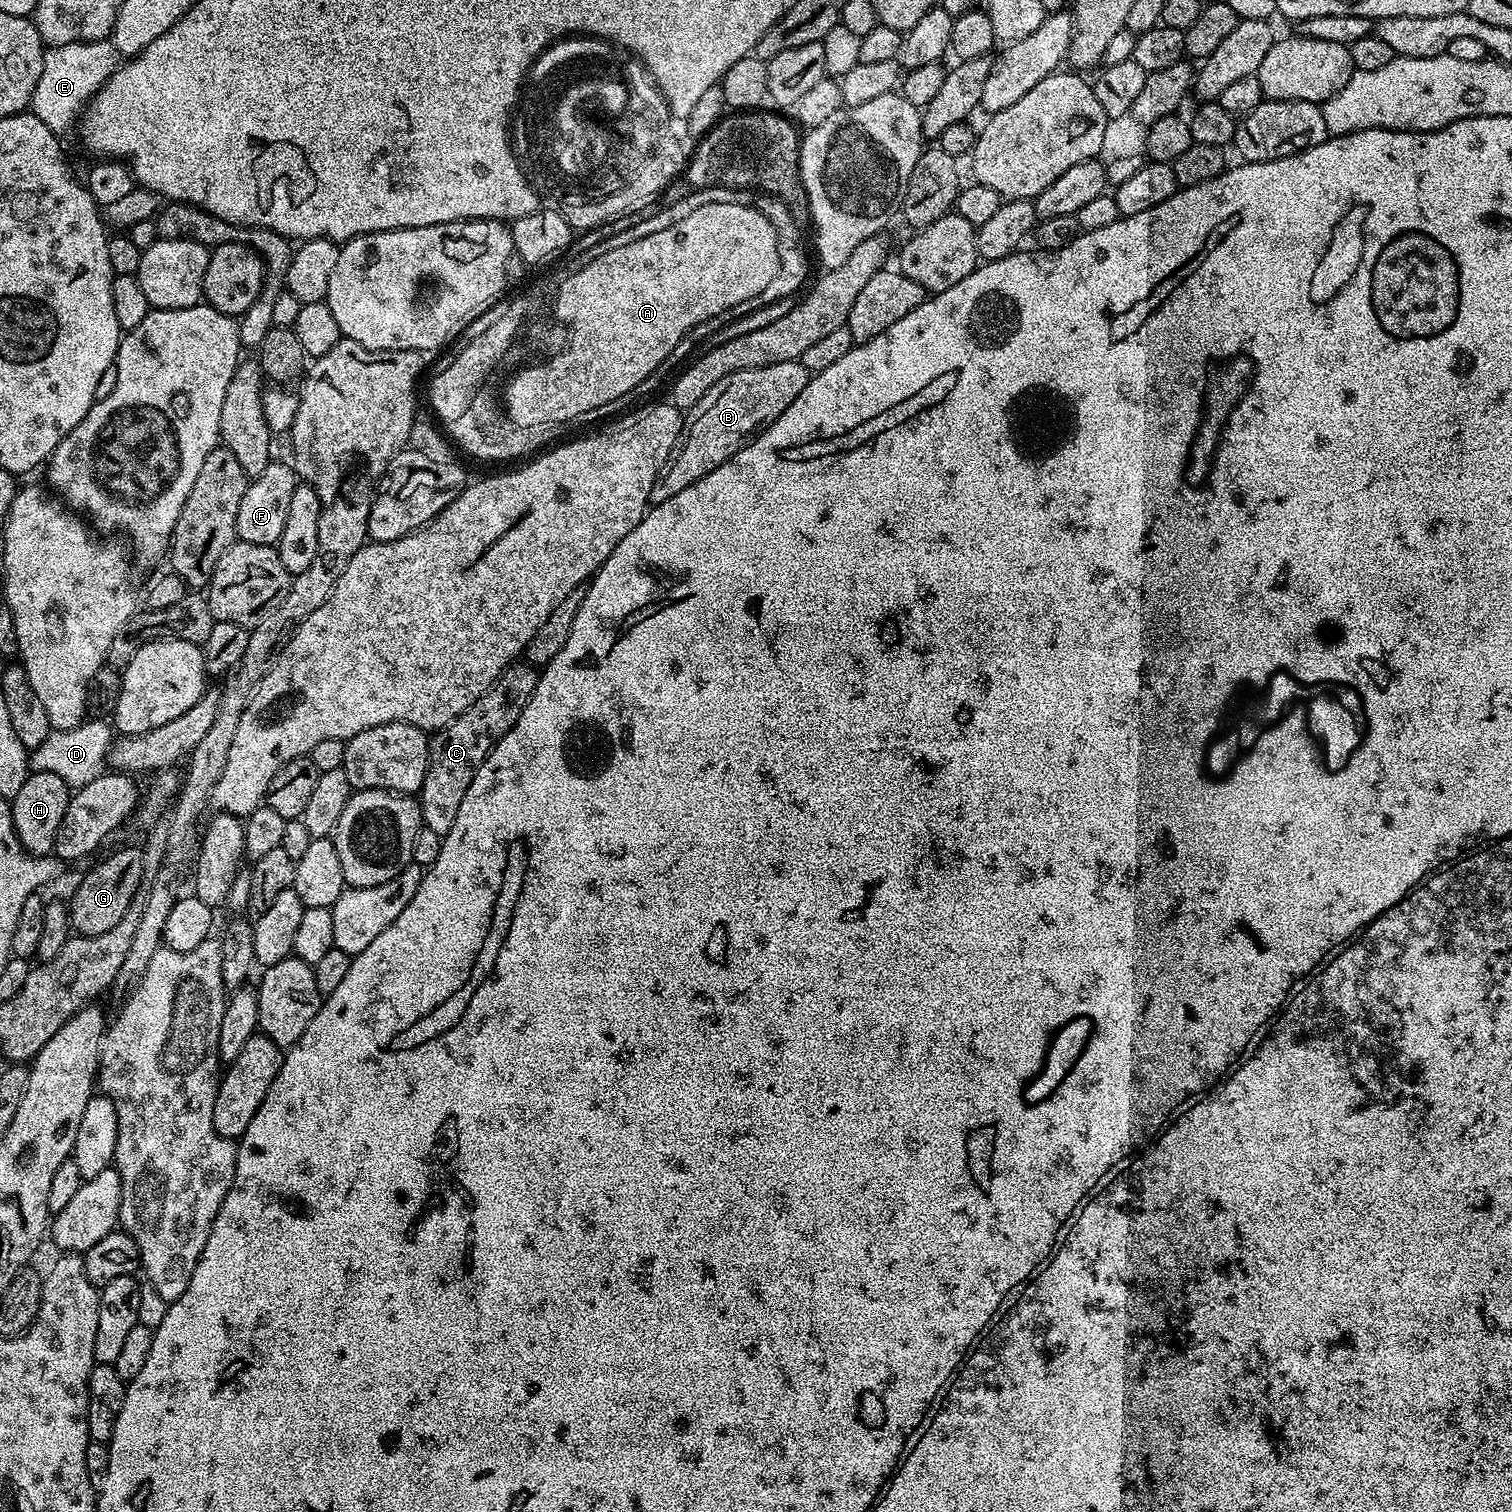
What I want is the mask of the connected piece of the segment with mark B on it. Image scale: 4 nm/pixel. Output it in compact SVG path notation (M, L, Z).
M791 360L738 370L734 374L726 374L722 382L714 382L702 399L687 409L679 441L654 478L654 486L650 490L651 503L661 504L666 502L666 498L674 498L678 490L686 490L686 486L698 482L698 478L706 478L710 470L718 470L718 466L734 458L738 450L770 427L782 410L786 410L802 390L806 390L809 379L806 366L802 366L799 360Z

